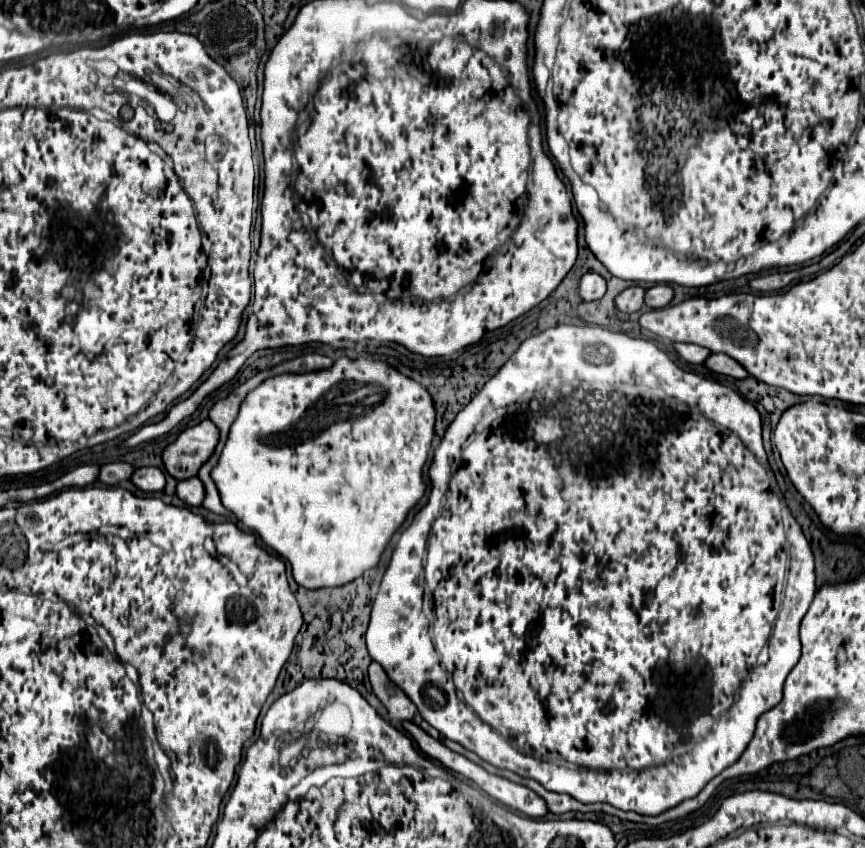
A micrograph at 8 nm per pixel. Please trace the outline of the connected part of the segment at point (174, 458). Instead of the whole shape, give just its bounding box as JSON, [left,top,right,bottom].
[163,420,219,480]

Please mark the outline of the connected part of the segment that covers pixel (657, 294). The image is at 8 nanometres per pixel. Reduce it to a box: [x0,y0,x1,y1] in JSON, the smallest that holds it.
[645,284,673,308]

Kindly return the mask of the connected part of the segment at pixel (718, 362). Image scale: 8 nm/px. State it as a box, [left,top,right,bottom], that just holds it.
[705,354,749,378]

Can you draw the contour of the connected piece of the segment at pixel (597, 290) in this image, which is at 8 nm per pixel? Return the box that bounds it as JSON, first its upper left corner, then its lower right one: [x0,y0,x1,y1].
[579,272,607,302]

